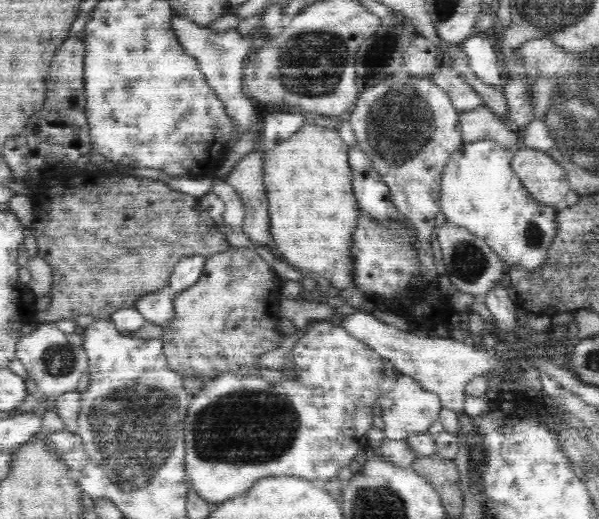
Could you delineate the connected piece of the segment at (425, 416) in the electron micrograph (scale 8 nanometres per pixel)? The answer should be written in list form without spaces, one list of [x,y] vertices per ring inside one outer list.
[[[407,375],[395,377],[394,387],[379,397],[379,404],[386,440],[406,440],[414,434],[428,431],[430,425],[439,419],[440,411],[443,409],[435,393],[424,389],[417,380]]]

